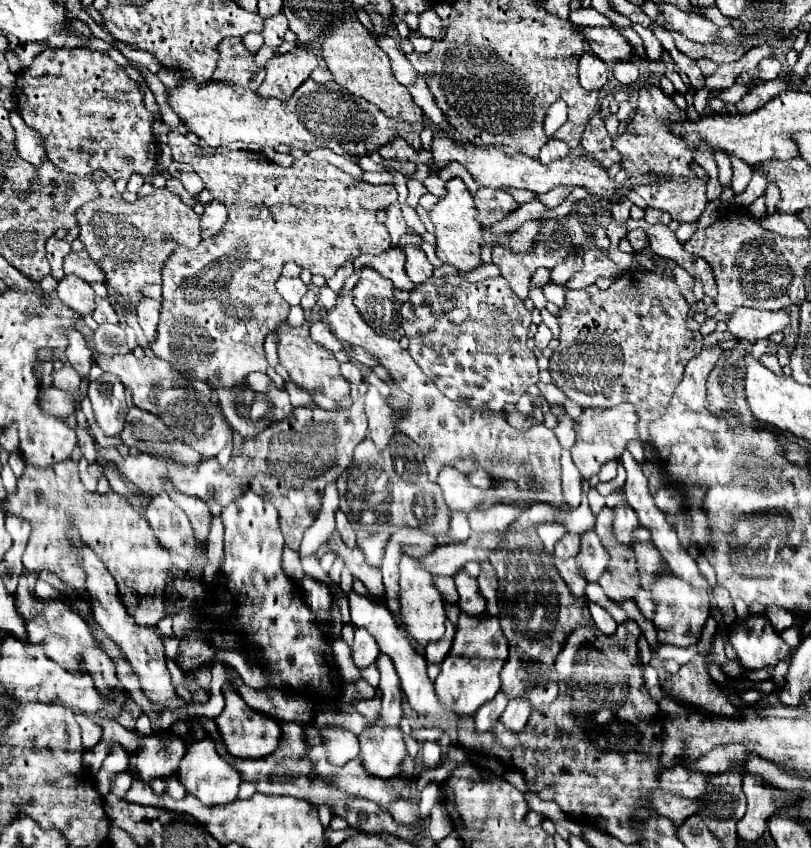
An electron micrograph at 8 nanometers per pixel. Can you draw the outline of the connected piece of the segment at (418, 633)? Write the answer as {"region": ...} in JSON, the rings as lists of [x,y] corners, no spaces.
{"region":[[[409,554],[401,556],[399,570],[401,570],[399,602],[401,602],[401,612],[403,612],[405,628],[409,630],[411,638],[415,638],[417,644],[421,644],[421,646],[439,640],[443,636],[443,632],[445,632],[447,614],[445,614],[445,600],[443,600],[441,592],[433,584],[435,576],[417,558],[413,558]]]}

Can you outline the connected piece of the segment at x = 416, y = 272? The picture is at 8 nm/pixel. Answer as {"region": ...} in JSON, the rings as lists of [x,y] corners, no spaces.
{"region":[[[407,244],[407,246],[403,246],[403,252],[407,256],[405,270],[407,270],[407,276],[411,278],[413,284],[421,284],[433,276],[433,266],[419,246]]]}

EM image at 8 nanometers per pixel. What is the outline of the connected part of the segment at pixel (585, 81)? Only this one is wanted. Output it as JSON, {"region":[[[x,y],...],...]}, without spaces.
{"region":[[[585,52],[579,58],[579,82],[585,90],[601,90],[607,84],[607,66],[599,56]]]}

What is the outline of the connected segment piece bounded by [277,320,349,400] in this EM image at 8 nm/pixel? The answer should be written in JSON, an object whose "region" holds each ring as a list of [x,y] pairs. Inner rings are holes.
{"region":[[[309,320],[303,326],[289,326],[287,322],[279,324],[279,342],[277,342],[277,354],[281,366],[287,370],[291,382],[295,382],[301,388],[307,388],[315,394],[323,394],[333,400],[345,400],[349,398],[349,382],[339,372],[339,362],[335,356],[321,348],[319,344],[313,344],[309,338]]]}

